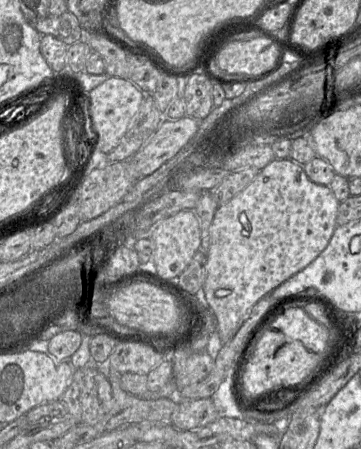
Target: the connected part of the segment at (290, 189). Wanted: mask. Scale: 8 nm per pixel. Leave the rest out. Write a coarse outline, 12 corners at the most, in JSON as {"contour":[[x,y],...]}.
{"contour":[[275,158],[217,208],[206,307],[222,344],[322,253],[330,186]]}

